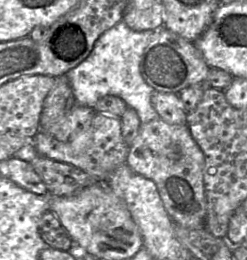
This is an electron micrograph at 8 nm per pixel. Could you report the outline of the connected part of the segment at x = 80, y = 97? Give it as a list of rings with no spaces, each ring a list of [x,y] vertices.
[[[122,20],[105,31],[95,42],[89,56],[66,73],[76,104],[93,108],[105,95],[118,96],[128,107],[136,110],[141,123],[158,117],[152,104],[154,89],[141,74],[141,60],[145,49],[155,38],[155,30],[135,31]]]

